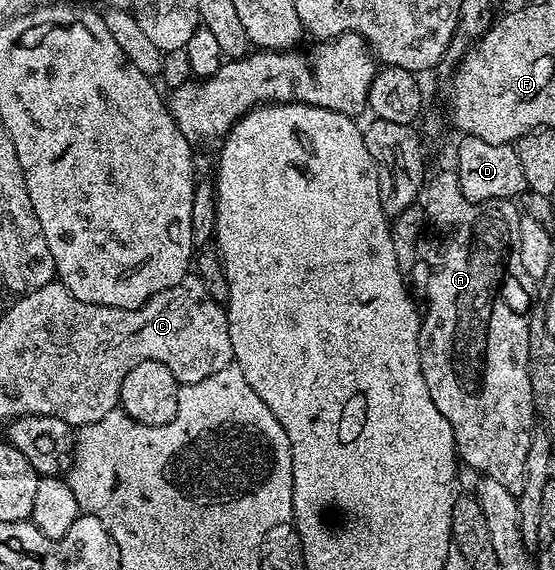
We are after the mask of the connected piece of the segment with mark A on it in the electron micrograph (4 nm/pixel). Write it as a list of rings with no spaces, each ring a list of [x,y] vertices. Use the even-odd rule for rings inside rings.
[[[454,171],[437,174],[435,182],[433,182],[432,185],[430,182],[430,184],[426,186],[425,208],[427,210],[427,224],[425,226],[425,240],[421,245],[421,261],[424,266],[427,264],[428,267],[431,268],[431,274],[427,277],[427,309],[425,305],[425,312],[422,314],[421,324],[419,326],[419,358],[421,359],[421,375],[425,375],[425,387],[429,387],[429,396],[433,399],[433,403],[437,403],[437,411],[441,411],[441,415],[445,415],[445,419],[449,419],[449,427],[453,427],[453,439],[455,440],[455,452],[458,460],[462,463],[468,464],[471,468],[475,468],[482,476],[497,479],[497,483],[501,483],[505,486],[505,491],[518,495],[525,487],[525,459],[529,455],[531,435],[537,425],[535,400],[533,399],[533,391],[531,390],[531,334],[533,332],[533,324],[531,325],[530,317],[531,304],[533,304],[534,301],[536,304],[537,301],[537,283],[532,277],[525,275],[525,266],[521,263],[521,235],[519,234],[519,218],[521,213],[517,208],[516,202],[511,199],[506,201],[470,201],[469,199],[465,199],[465,195],[459,186],[459,174]]]

